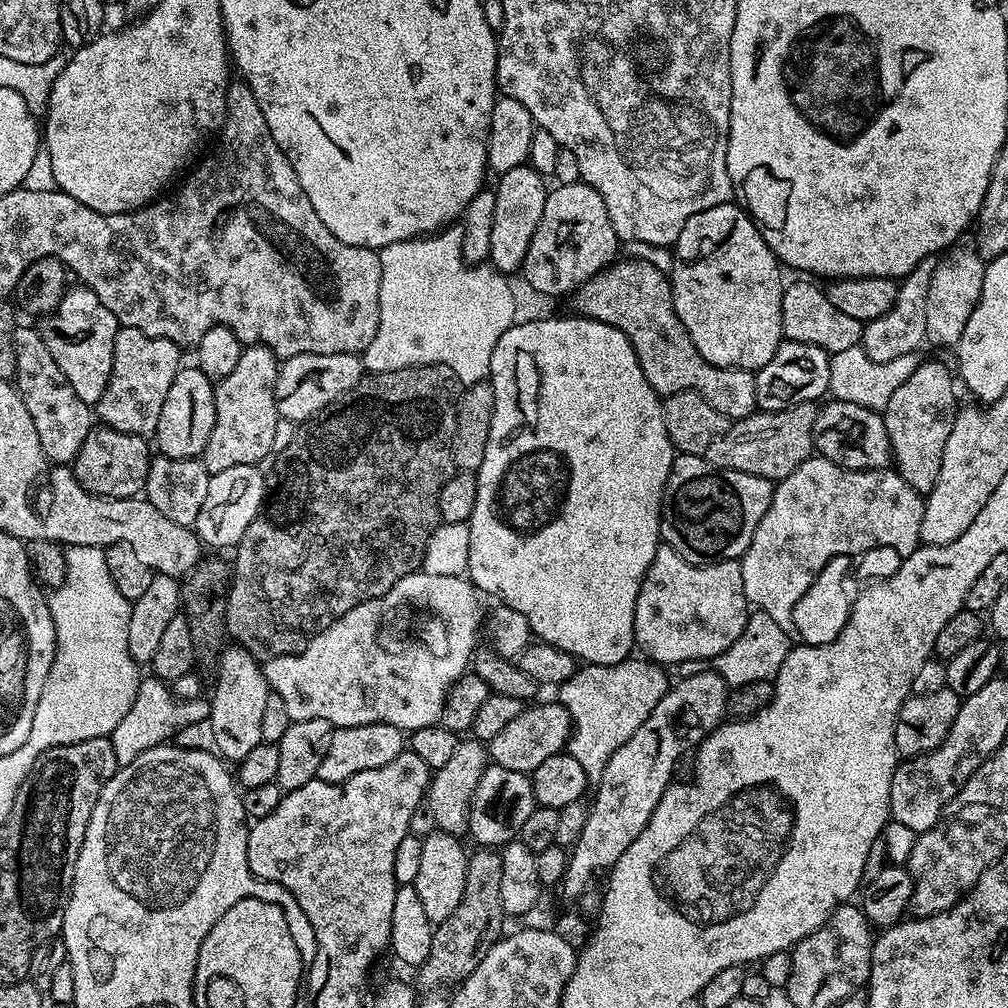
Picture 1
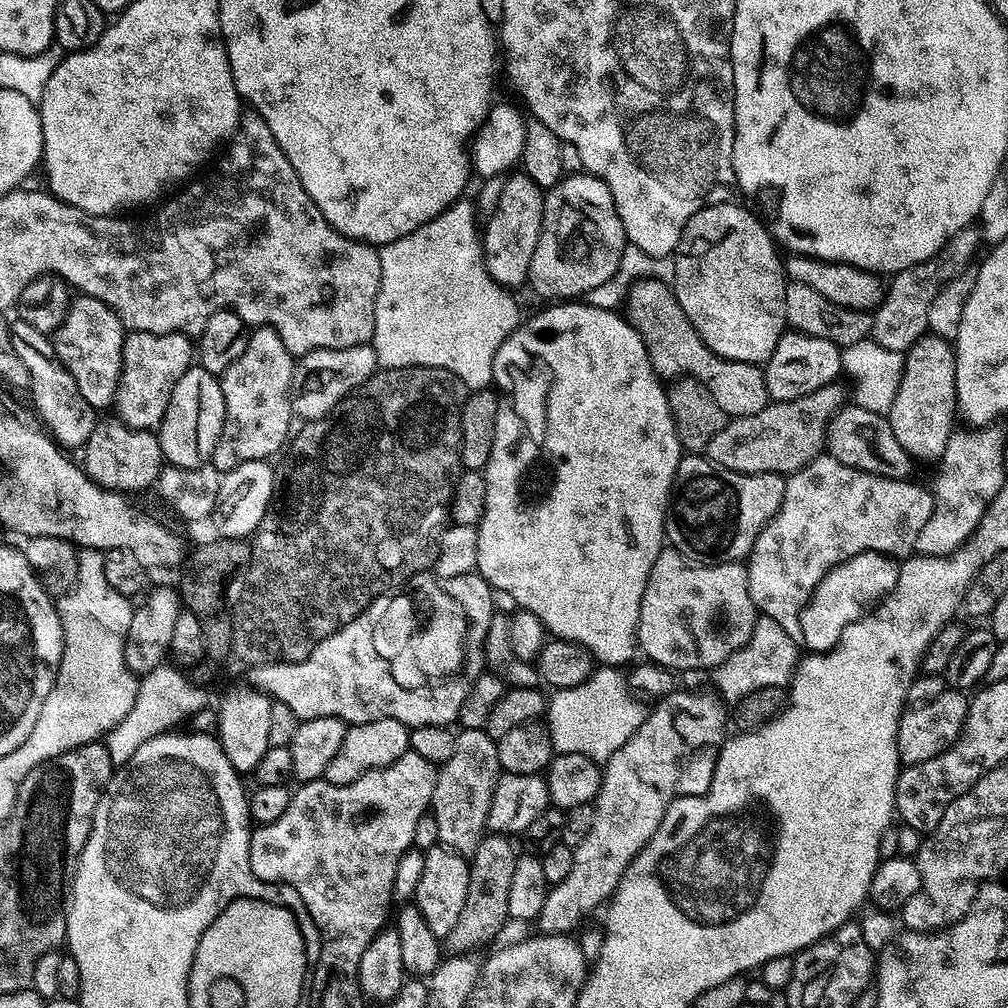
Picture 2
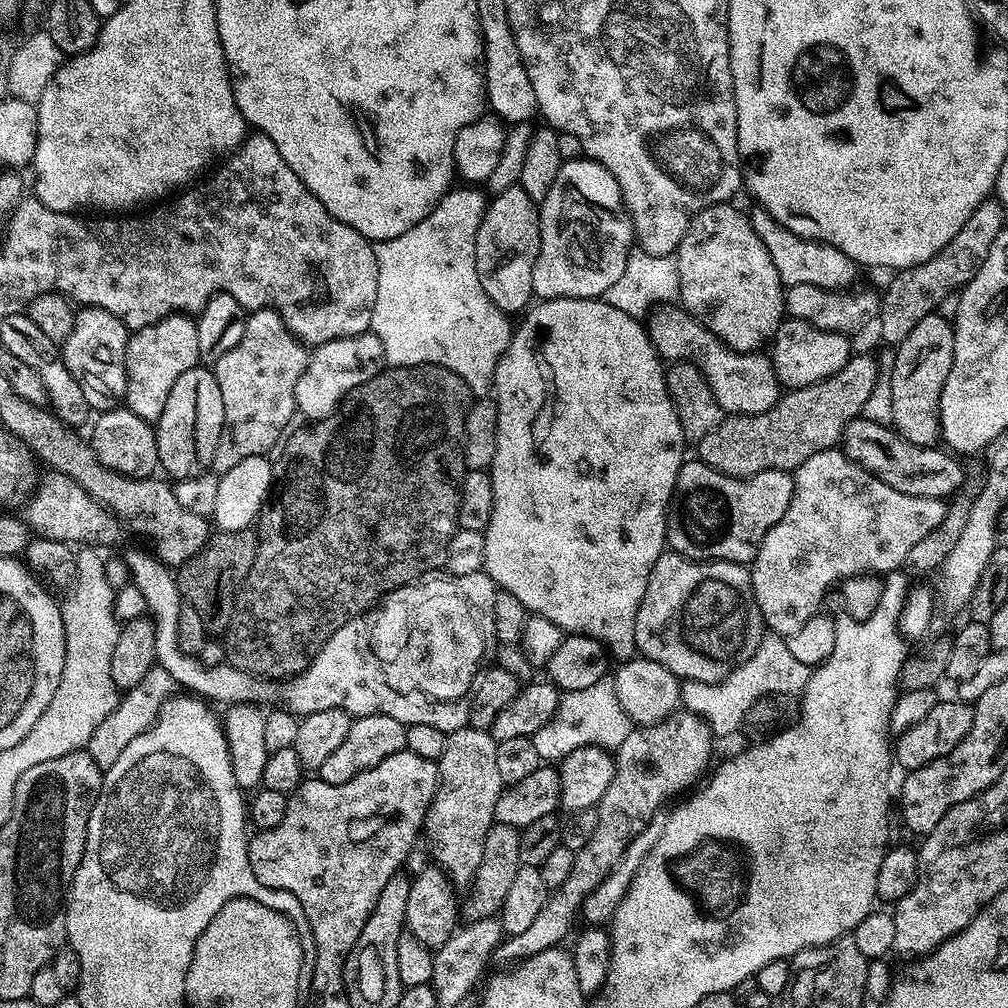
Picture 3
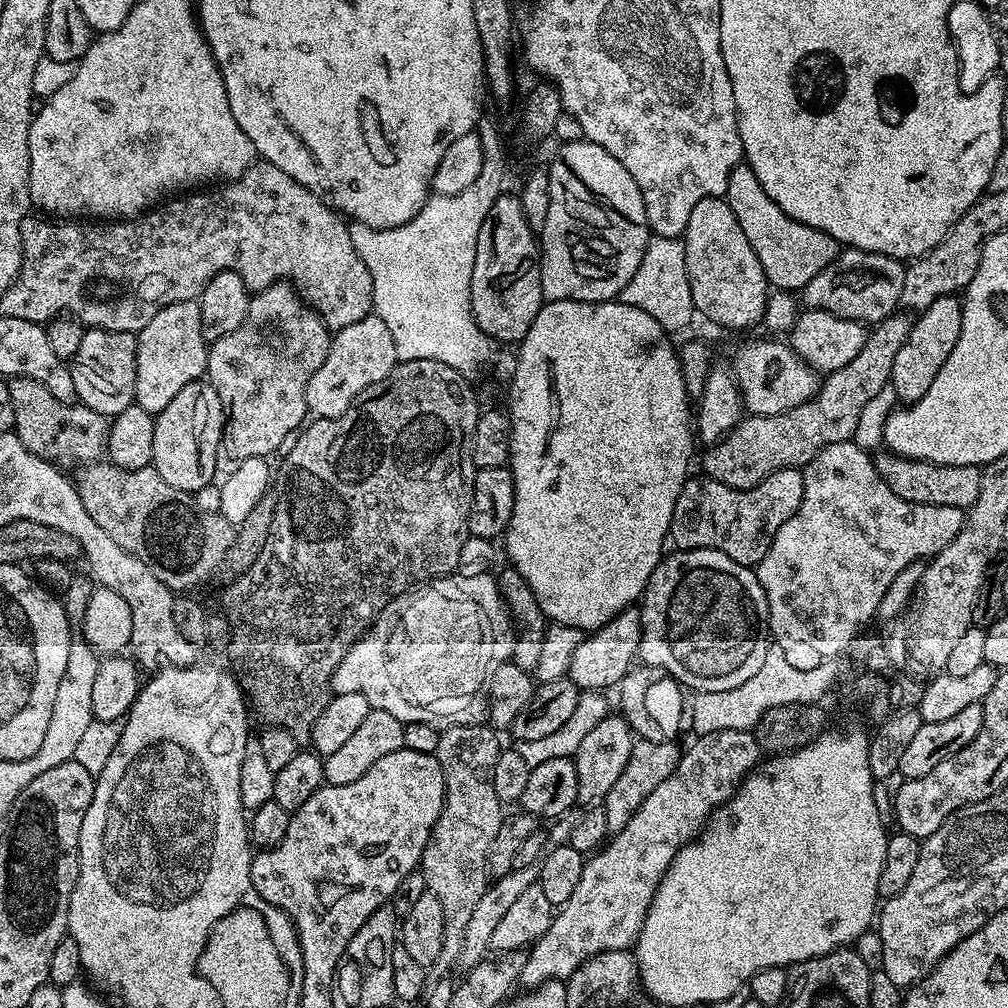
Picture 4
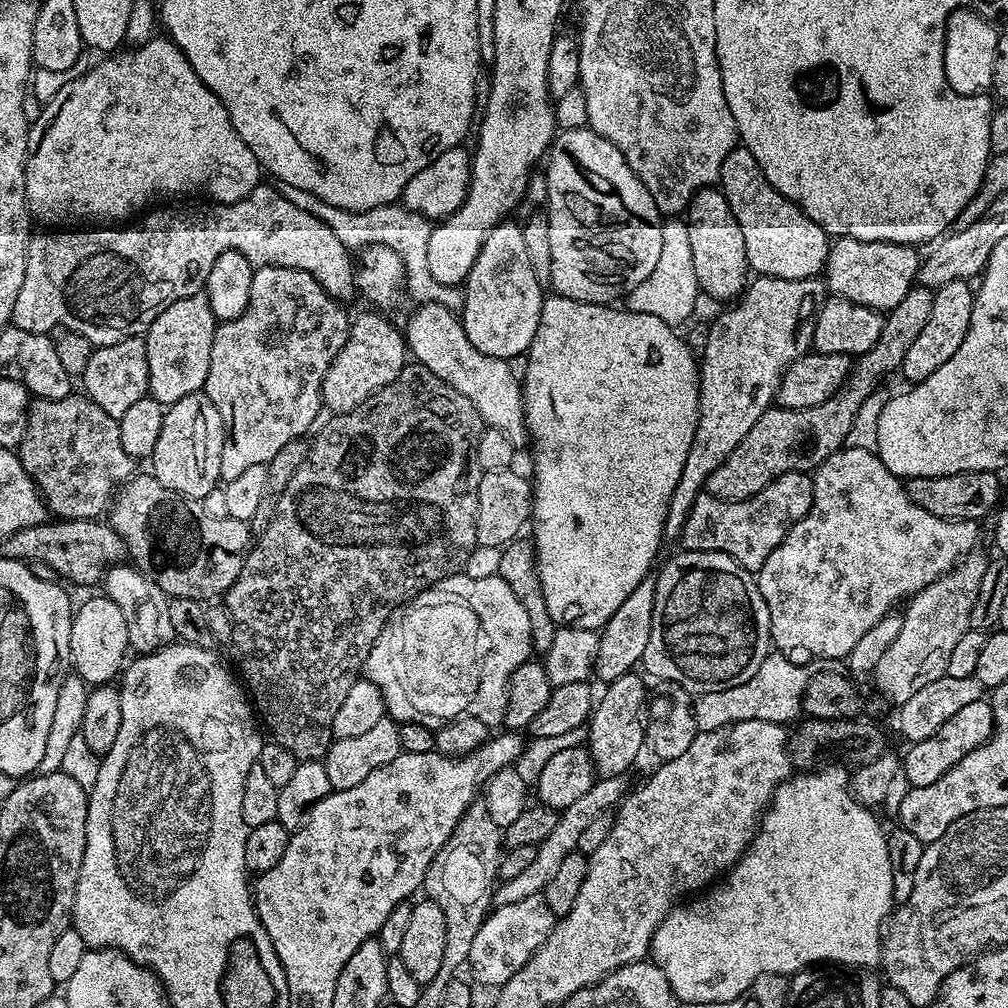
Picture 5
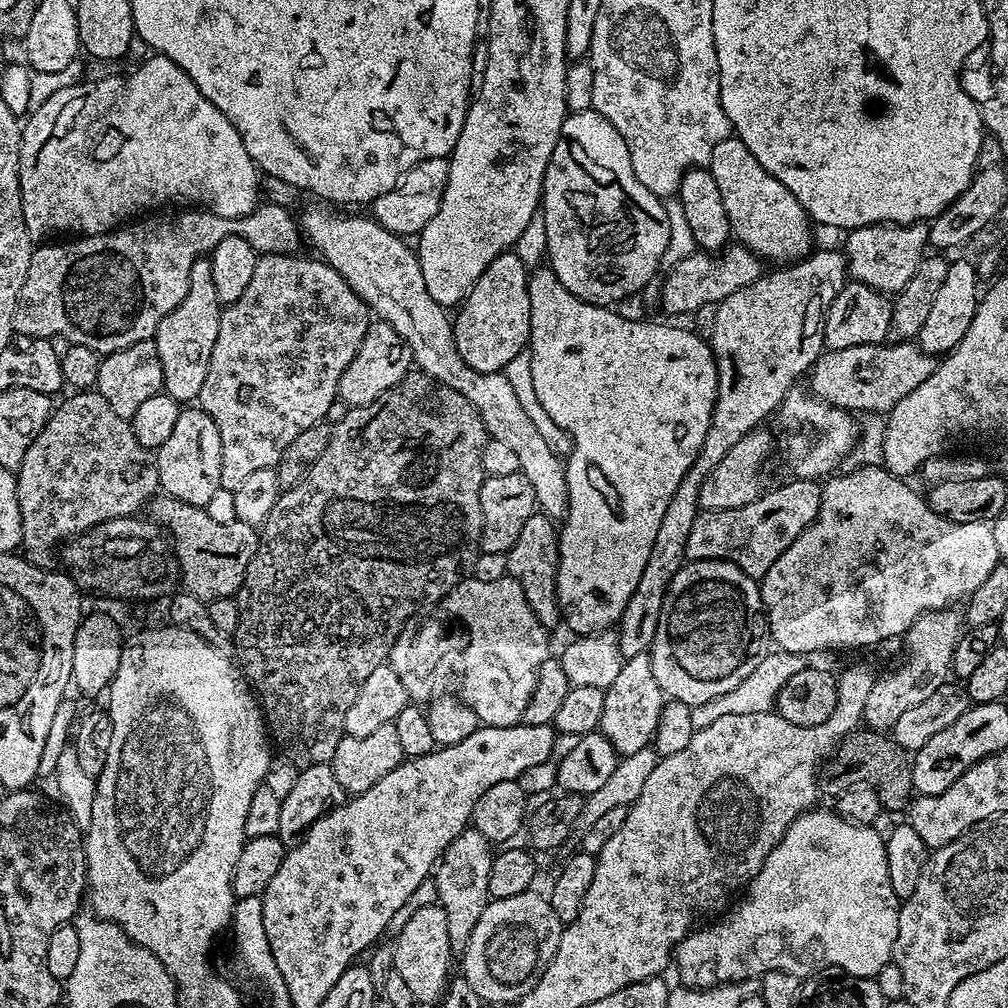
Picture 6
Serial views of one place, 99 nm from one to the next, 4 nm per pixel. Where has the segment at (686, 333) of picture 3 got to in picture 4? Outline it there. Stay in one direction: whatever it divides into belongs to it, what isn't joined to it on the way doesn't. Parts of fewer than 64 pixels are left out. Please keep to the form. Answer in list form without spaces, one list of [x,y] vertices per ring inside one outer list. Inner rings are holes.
[[[758,340],[754,344],[744,344],[736,352],[730,363],[731,371],[736,377],[740,394],[744,397],[745,409],[754,416],[773,416],[786,410],[794,410],[794,406],[802,406],[820,388],[821,377],[806,361],[801,360],[797,352],[793,352],[787,343],[779,344],[776,340]]]

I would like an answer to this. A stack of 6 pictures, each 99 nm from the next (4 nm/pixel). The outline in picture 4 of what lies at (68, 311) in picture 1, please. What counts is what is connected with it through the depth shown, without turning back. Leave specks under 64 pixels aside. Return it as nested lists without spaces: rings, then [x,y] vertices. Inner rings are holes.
[[[88,328],[71,369],[76,400],[98,414],[116,416],[136,399],[136,336],[130,332]]]

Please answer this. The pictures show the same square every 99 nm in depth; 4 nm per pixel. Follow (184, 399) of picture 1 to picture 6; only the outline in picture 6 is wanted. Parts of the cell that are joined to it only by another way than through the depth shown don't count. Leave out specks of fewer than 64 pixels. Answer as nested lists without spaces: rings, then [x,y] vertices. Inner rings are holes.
[[[199,406],[185,407],[178,414],[178,422],[174,422],[174,431],[170,433],[170,438],[166,438],[166,442],[162,442],[162,446],[155,449],[154,455],[158,466],[160,488],[169,496],[192,504],[196,508],[204,508],[214,492],[221,487],[222,438],[218,438],[218,426],[214,426],[214,418],[210,418],[210,414],[206,414]]]

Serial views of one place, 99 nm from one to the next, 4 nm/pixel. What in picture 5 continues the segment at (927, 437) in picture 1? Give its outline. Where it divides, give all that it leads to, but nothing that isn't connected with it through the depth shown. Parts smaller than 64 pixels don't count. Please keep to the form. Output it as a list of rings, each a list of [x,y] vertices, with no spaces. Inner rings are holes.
[[[955,280],[946,286],[935,289],[932,305],[930,306],[930,318],[926,326],[922,326],[922,334],[914,338],[910,350],[906,350],[906,358],[902,365],[902,376],[908,382],[925,380],[942,362],[950,362],[954,358],[954,350],[962,346],[962,338],[970,330],[970,314],[974,310],[974,288],[969,281]]]

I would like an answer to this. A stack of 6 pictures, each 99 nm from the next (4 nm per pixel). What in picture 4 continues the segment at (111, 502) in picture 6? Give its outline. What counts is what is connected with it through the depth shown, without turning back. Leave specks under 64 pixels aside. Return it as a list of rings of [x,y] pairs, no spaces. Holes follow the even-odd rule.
[[[14,376],[7,381],[7,386],[14,406],[16,436],[38,458],[50,460],[57,466],[83,466],[99,461],[107,453],[109,417],[90,410],[82,403],[67,404],[54,398],[44,383],[34,378]]]

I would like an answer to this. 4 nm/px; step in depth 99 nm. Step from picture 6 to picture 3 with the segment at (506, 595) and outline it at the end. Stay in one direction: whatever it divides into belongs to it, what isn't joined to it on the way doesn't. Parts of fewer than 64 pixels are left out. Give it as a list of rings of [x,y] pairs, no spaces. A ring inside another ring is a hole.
[[[483,570],[465,576],[440,575],[394,590],[377,607],[343,624],[324,643],[308,669],[285,683],[288,685],[284,688],[283,703],[287,711],[300,718],[318,710],[335,708],[341,708],[353,717],[386,714],[390,718],[398,718],[398,722],[406,726],[438,726],[438,730],[446,733],[467,725],[467,711],[445,710],[454,707],[463,696],[465,699],[471,693],[474,678],[485,663],[484,651],[488,644],[496,644],[494,598],[498,589]]]

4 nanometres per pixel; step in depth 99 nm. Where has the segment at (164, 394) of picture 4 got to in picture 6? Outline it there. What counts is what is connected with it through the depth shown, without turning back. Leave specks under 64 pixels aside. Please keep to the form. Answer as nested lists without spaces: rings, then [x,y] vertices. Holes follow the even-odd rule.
[[[208,258],[194,262],[190,270],[190,286],[186,290],[186,298],[182,298],[182,302],[178,302],[178,306],[170,310],[170,314],[166,314],[162,322],[158,322],[158,330],[154,337],[158,346],[158,358],[162,361],[163,391],[181,402],[192,402],[199,397],[202,382],[206,382],[210,354],[214,350],[215,340],[218,339],[222,305],[217,292],[214,291],[214,273],[210,270],[211,265],[211,259]]]

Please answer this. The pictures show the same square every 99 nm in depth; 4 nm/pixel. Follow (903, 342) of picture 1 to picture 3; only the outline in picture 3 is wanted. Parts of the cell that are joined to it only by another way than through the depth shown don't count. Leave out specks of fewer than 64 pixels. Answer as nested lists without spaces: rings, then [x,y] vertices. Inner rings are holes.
[[[989,198],[982,201],[978,210],[966,218],[966,226],[962,226],[962,230],[958,230],[958,234],[954,234],[954,238],[950,238],[950,242],[946,242],[938,254],[934,254],[934,258],[918,262],[918,266],[901,268],[893,275],[896,277],[889,282],[888,289],[883,289],[878,317],[880,336],[886,343],[899,346],[906,334],[910,334],[910,330],[922,322],[922,318],[933,315],[947,296],[971,282],[972,276],[978,274],[982,262],[986,262],[990,246],[994,246],[998,234],[1006,226],[1004,216],[1006,209],[999,200]]]

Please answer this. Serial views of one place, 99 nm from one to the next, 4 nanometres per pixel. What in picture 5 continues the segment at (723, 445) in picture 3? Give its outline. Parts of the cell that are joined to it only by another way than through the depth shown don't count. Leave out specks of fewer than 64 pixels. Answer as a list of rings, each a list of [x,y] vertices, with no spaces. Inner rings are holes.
[[[914,286],[898,302],[898,306],[891,308],[886,314],[882,334],[878,334],[878,342],[868,352],[851,365],[844,385],[836,391],[826,402],[818,402],[818,406],[810,406],[802,410],[790,410],[773,406],[754,422],[750,434],[734,446],[734,450],[710,474],[706,488],[713,496],[723,500],[749,500],[758,490],[787,472],[811,473],[830,454],[845,447],[848,443],[850,426],[854,426],[854,414],[858,414],[862,402],[870,398],[870,394],[885,383],[884,380],[891,372],[901,371],[906,350],[914,343],[914,338],[922,334],[922,326],[926,326],[930,318],[930,306],[934,292],[931,288]]]

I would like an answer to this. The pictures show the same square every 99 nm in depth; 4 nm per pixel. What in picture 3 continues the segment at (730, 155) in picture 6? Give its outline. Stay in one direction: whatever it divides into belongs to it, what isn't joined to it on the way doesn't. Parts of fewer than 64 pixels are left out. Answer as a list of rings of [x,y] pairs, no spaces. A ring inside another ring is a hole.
[[[759,206],[753,207],[750,219],[754,226],[754,234],[762,238],[762,246],[766,246],[770,253],[770,262],[774,262],[774,270],[778,270],[778,278],[785,289],[790,286],[822,286],[823,288],[847,289],[856,281],[858,265],[842,250],[821,240],[807,240],[790,230],[786,230],[771,216],[766,209]]]

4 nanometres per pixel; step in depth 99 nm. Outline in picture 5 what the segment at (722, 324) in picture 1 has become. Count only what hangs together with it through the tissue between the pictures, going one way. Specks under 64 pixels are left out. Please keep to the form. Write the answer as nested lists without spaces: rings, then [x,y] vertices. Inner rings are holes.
[[[710,187],[693,194],[686,209],[686,223],[699,291],[705,297],[708,295],[716,300],[728,300],[724,302],[735,301],[749,283],[750,269],[746,256],[746,242],[742,242],[738,218],[734,218],[723,192]]]

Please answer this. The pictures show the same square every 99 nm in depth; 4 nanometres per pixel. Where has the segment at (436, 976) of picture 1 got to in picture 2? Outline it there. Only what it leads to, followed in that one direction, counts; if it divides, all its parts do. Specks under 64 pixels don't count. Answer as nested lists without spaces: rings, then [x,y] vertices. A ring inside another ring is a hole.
[[[485,834],[477,844],[468,865],[466,902],[458,923],[446,938],[452,950],[472,950],[476,944],[492,940],[504,923],[509,923],[508,903],[510,902],[510,881],[514,878],[514,866],[518,848],[509,837],[499,834]],[[513,844],[513,845],[512,845]]]

